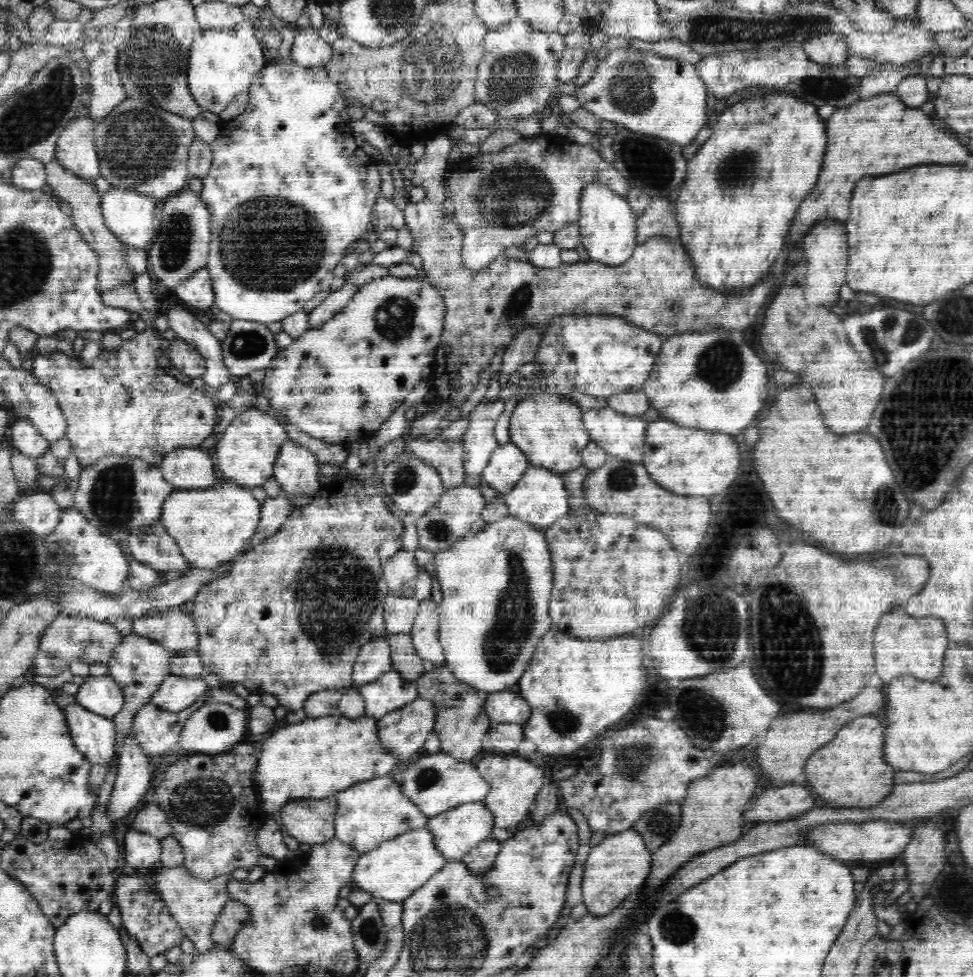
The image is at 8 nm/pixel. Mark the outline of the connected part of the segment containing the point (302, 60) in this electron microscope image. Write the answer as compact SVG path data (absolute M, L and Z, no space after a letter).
M311 26L298 29L294 35L290 58L295 60L296 64L325 68L333 54L332 45L326 42L319 33L312 31Z

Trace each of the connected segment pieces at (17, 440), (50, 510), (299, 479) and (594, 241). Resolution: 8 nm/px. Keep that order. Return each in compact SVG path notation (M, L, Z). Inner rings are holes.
M20 418L10 426L10 442L20 453L38 459L51 451L51 445L44 436L28 421Z
M43 490L31 495L22 495L12 502L11 509L19 524L27 526L36 537L48 540L61 518L60 506L54 501L52 493Z
M284 440L281 452L278 453L273 477L282 491L307 494L313 497L321 489L320 465L316 454L304 446L294 444L292 440Z
M588 182L581 190L579 233L582 246L588 253L589 260L603 261L608 265L624 264L633 254L638 244L636 236L636 215L626 198L606 186L603 182Z

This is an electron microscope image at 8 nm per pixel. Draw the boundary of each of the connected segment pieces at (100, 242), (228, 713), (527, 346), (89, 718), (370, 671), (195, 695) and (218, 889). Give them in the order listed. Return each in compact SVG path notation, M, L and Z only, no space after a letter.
M55 158L45 164L47 172L47 184L53 189L53 195L62 198L72 207L73 214L70 218L73 219L75 227L84 236L84 240L91 244L91 247L98 252L100 256L100 291L110 292L114 288L118 288L122 282L135 284L135 277L130 273L127 257L123 250L124 244L116 239L116 235L108 230L105 226L104 215L102 214L100 204L101 197L97 194L97 188L94 183L89 180L84 180L69 170L66 170Z
M206 703L198 708L195 713L186 720L182 732L178 738L178 748L183 752L194 752L202 754L220 754L228 752L236 743L249 738L248 715L246 712L232 705L224 703Z
M533 326L524 328L524 330L508 344L508 348L506 348L503 353L502 364L499 368L499 383L501 386L506 386L509 383L508 380L510 376L516 374L522 364L534 360L540 344L542 344L542 338L540 338L539 330L533 328Z
M82 704L70 706L65 719L76 748L86 755L92 766L106 764L110 767L114 764L114 758L116 758L116 731L112 720L108 720L106 716L100 716L99 713L92 712L91 709L84 708Z
M383 635L374 637L360 649L353 667L353 686L359 688L370 681L378 680L392 668L391 662L391 647L386 637Z
M169 674L152 694L151 703L168 712L182 712L204 695L208 688L209 685L202 676L186 677Z
M159 865L154 880L161 900L176 919L176 923L180 926L185 938L194 943L198 952L214 948L211 931L214 922L216 922L215 918L230 900L228 882L231 882L231 876L221 874L220 877L210 879L198 878L195 874L190 873L184 865L172 865L172 867Z

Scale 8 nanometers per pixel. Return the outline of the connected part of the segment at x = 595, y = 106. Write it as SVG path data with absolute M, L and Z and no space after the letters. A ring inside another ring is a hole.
M626 47L599 60L592 78L573 95L580 108L630 130L656 134L676 144L688 144L708 120L706 84L688 62L666 60L653 52Z

